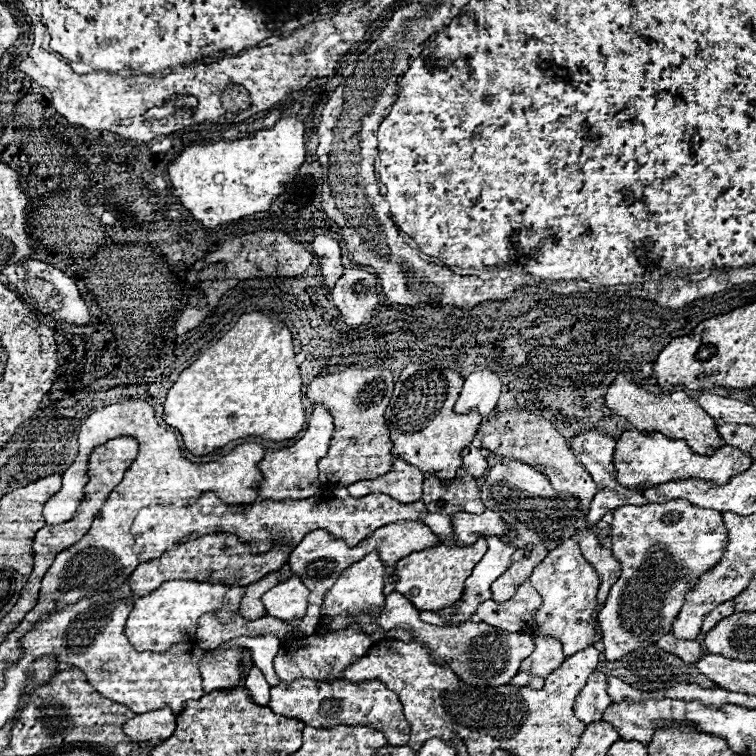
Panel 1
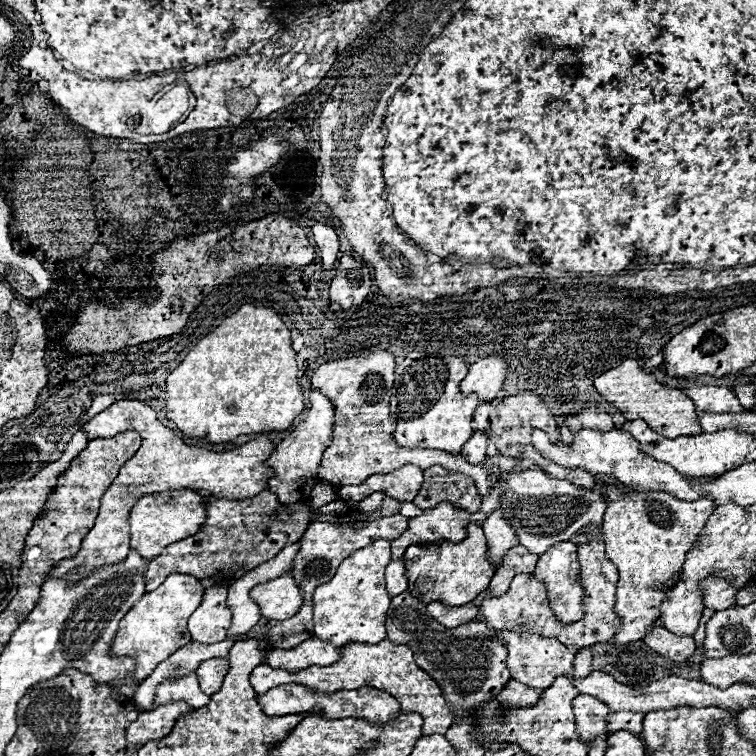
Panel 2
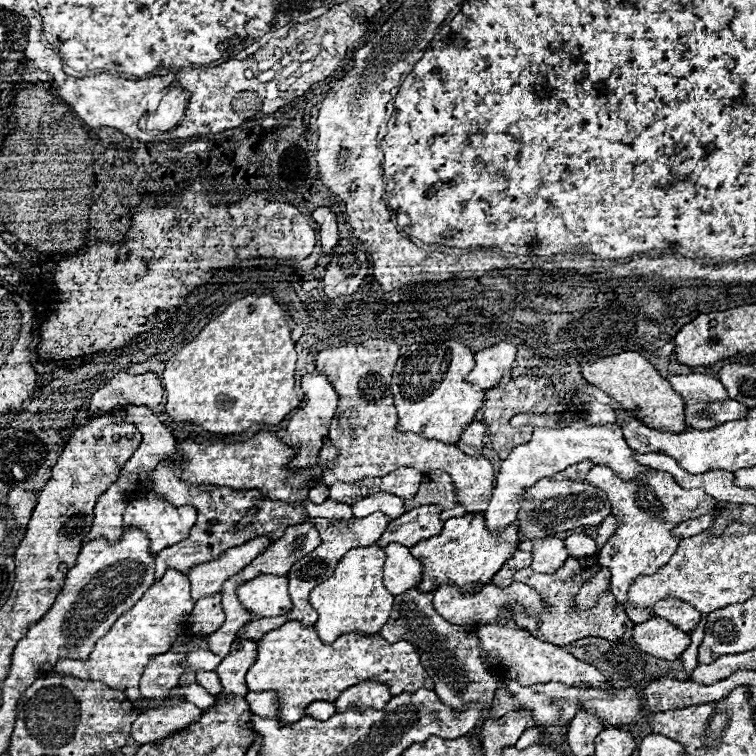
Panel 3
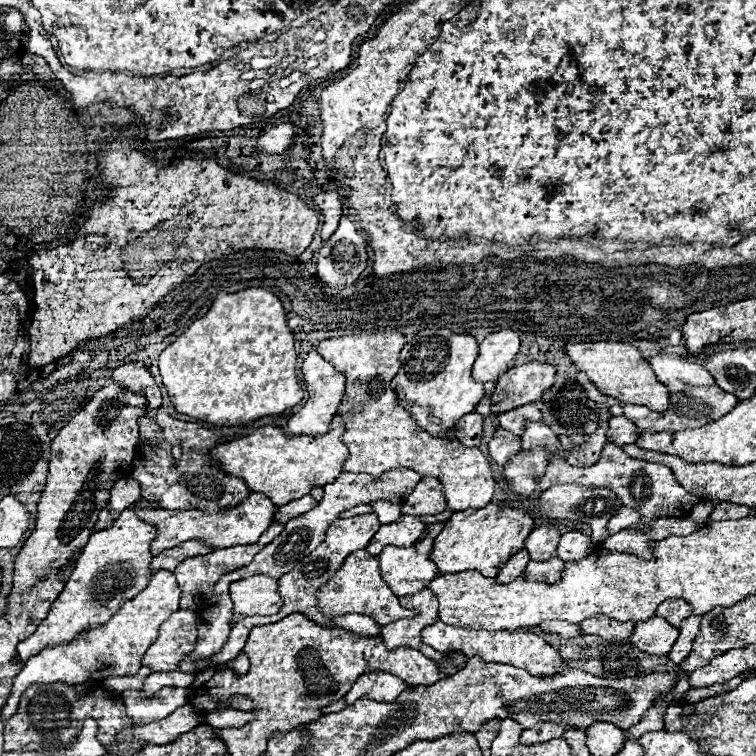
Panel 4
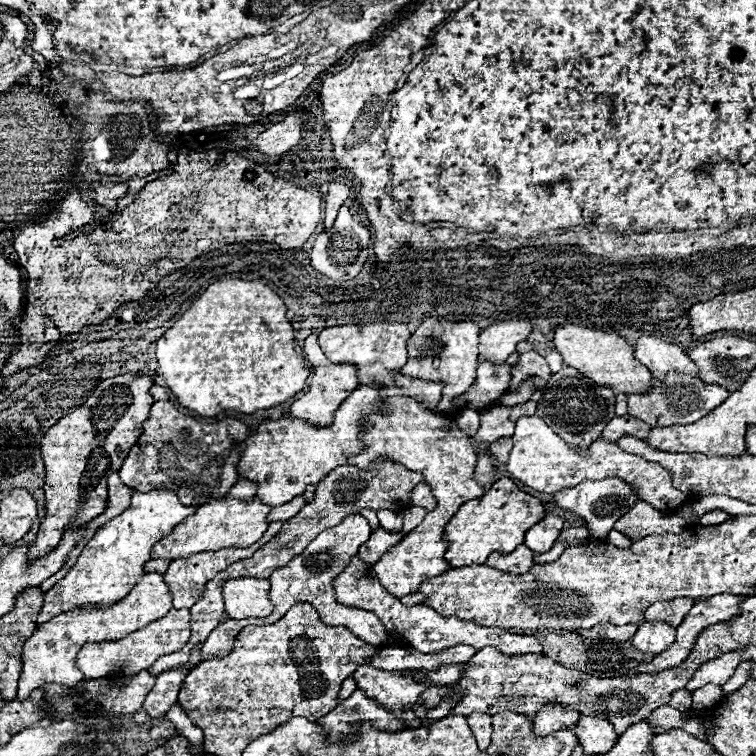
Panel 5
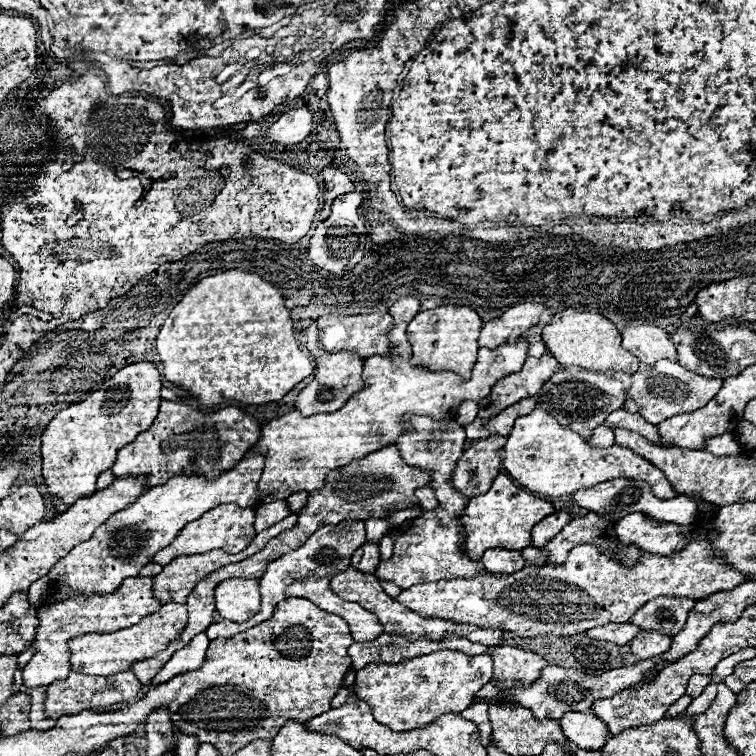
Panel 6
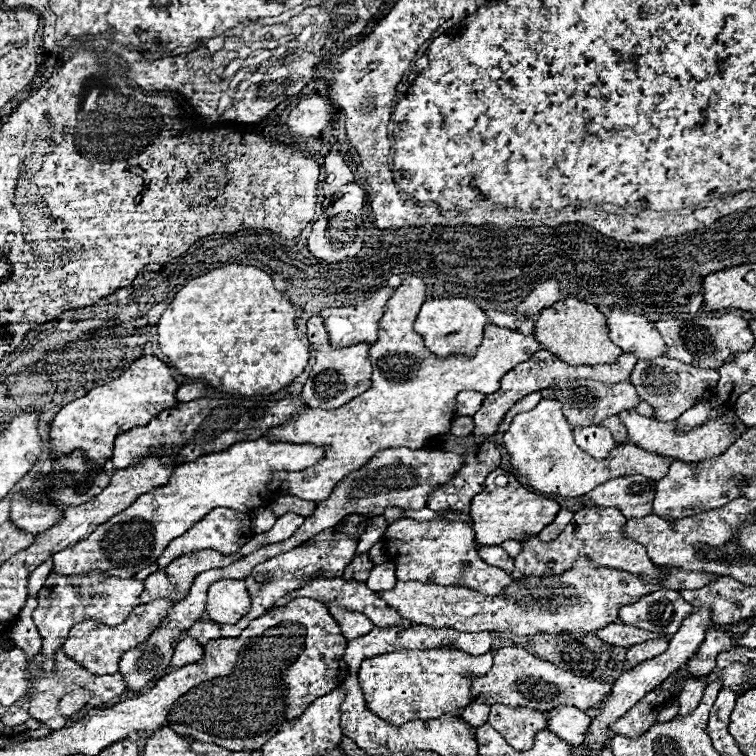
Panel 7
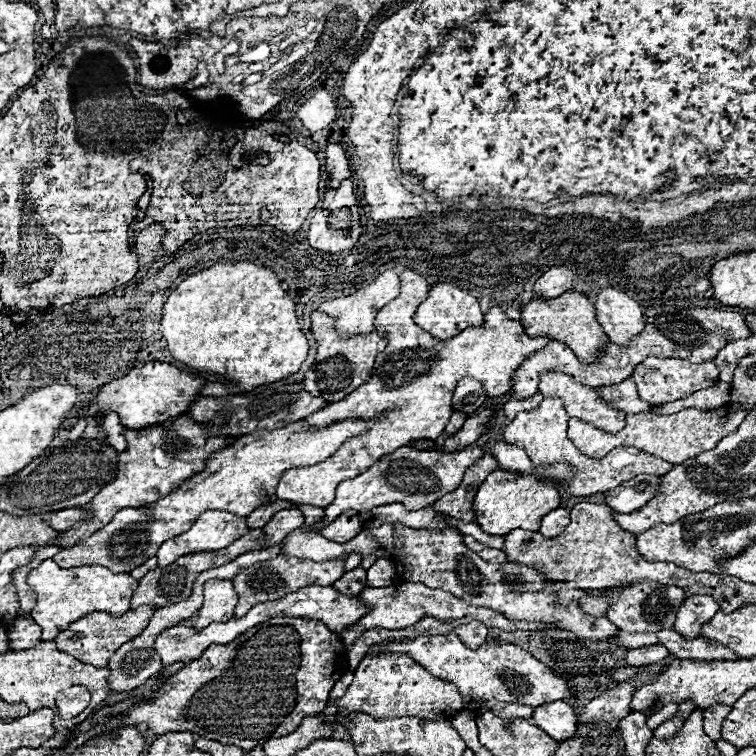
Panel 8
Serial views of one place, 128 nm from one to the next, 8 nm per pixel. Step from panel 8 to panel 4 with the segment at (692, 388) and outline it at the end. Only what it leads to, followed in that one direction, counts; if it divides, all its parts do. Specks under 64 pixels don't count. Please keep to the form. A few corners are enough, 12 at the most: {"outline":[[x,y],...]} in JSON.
{"outline":[[718,386],[670,394],[668,410],[624,404],[640,430],[690,430],[738,398]]}

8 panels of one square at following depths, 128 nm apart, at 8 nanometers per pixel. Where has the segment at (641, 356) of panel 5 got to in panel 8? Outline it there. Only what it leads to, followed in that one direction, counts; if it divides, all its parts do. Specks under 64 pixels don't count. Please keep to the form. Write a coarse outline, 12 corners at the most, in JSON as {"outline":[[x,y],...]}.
{"outline":[[620,288],[596,294],[596,316],[612,342],[632,340],[642,308]]}

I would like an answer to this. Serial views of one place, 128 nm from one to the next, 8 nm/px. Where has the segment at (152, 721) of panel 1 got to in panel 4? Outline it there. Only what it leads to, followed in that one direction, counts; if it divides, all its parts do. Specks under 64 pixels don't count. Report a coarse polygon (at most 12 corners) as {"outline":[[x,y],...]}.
{"outline":[[190,704],[164,720],[138,724],[134,736],[148,744],[170,744],[204,718]]}

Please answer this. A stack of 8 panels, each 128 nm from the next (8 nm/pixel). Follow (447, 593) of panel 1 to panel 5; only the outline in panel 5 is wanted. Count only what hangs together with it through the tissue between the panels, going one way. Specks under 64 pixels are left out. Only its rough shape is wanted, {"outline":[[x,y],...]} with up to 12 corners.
{"outline":[[500,478],[448,522],[452,568],[524,544],[546,510]]}

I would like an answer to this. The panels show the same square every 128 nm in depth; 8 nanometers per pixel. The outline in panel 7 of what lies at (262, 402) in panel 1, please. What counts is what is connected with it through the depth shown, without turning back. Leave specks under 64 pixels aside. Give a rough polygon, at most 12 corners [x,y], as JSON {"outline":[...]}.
{"outline":[[254,266],[190,280],[160,350],[220,392],[308,364],[296,310]]}

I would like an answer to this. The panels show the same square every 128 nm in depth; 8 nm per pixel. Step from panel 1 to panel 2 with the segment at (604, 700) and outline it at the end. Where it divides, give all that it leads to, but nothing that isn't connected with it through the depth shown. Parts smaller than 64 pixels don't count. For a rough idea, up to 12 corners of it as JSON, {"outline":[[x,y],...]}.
{"outline":[[580,694],[572,708],[584,746],[606,730],[610,710],[594,696]]}

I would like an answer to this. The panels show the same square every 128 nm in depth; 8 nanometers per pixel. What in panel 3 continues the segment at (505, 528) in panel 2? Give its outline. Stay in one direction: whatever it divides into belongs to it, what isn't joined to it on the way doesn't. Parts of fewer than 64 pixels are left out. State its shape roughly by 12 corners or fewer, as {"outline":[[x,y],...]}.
{"outline":[[618,424],[534,428],[500,466],[490,530],[512,524],[524,490],[582,460],[634,478],[646,466]]}

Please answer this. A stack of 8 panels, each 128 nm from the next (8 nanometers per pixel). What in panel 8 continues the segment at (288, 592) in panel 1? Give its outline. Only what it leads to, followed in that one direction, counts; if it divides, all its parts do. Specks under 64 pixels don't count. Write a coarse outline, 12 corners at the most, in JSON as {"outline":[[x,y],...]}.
{"outline":[[208,580],[194,628],[234,616],[238,596],[230,580]]}

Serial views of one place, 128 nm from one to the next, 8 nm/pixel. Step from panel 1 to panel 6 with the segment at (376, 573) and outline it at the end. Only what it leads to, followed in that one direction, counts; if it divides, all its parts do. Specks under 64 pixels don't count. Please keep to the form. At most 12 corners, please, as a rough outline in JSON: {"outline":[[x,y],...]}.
{"outline":[[348,568],[330,590],[378,616],[384,632],[418,638],[466,636],[502,644],[502,630],[422,618],[392,600],[374,574]]}

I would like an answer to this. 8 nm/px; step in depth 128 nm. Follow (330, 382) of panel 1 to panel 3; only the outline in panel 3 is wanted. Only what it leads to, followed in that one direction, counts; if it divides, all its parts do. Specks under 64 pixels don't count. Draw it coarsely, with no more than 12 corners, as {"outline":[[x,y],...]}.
{"outline":[[370,339],[316,354],[338,390],[324,484],[442,470],[484,512],[488,458],[398,430],[400,346]]}

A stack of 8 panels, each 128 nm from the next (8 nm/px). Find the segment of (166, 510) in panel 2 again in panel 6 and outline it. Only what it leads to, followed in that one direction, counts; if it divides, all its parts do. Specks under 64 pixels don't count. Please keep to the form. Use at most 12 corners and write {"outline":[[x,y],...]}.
{"outline":[[220,504],[186,524],[154,562],[226,550],[256,536],[254,508]]}

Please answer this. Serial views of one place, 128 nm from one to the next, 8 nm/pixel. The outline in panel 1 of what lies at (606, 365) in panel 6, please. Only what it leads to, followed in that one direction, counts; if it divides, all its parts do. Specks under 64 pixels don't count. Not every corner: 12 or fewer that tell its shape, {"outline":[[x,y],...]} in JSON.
{"outline":[[618,374],[604,400],[638,430],[682,438],[698,454],[724,444],[682,390],[646,392]]}

